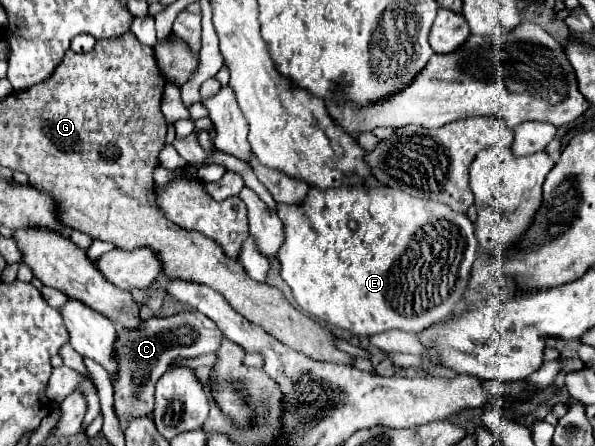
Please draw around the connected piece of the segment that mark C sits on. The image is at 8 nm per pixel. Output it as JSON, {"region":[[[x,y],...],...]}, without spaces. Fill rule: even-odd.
{"region":[[[196,310],[166,318],[146,318],[142,320],[140,328],[120,330],[114,342],[114,360],[118,364],[118,372],[112,376],[114,412],[120,428],[126,430],[132,420],[150,416],[154,412],[156,382],[172,360],[176,360],[178,356],[196,358],[200,354],[214,352],[220,346],[220,338],[222,332],[218,330],[218,326]]]}

